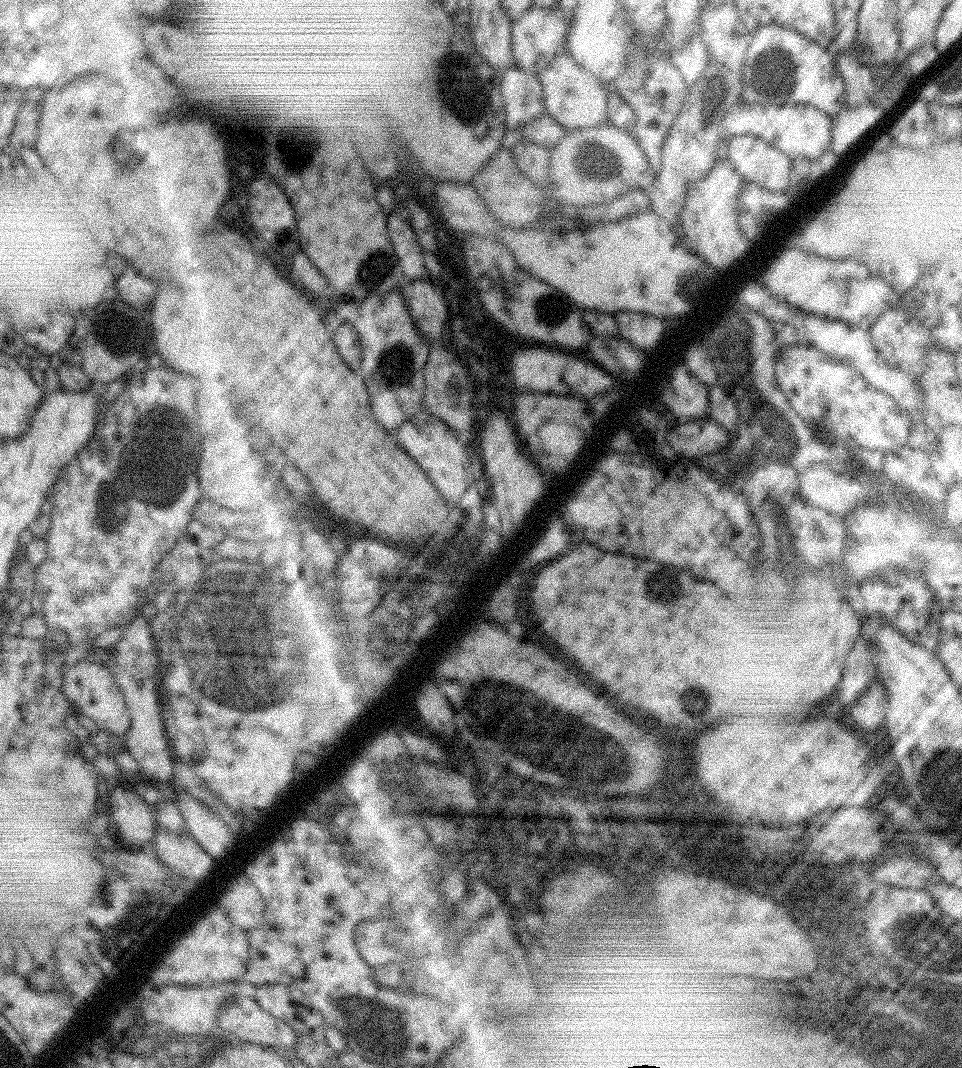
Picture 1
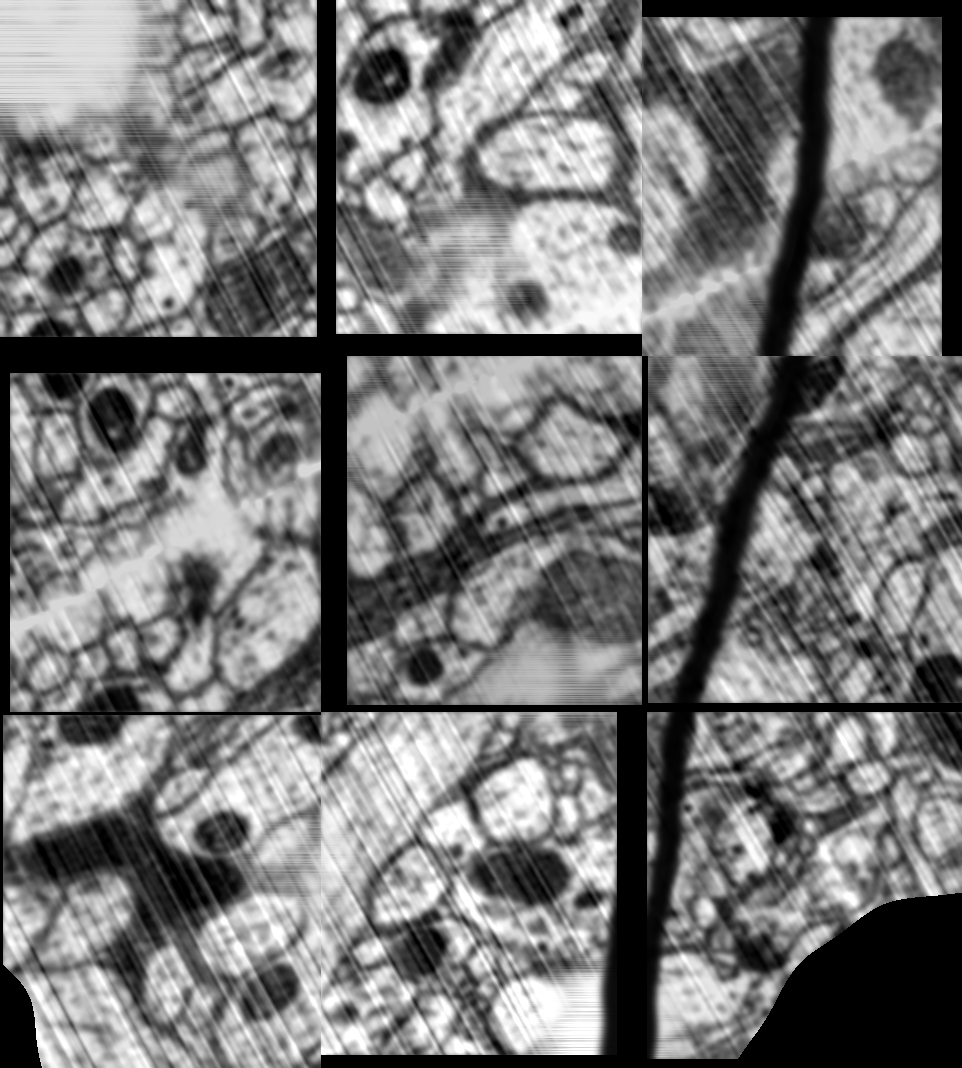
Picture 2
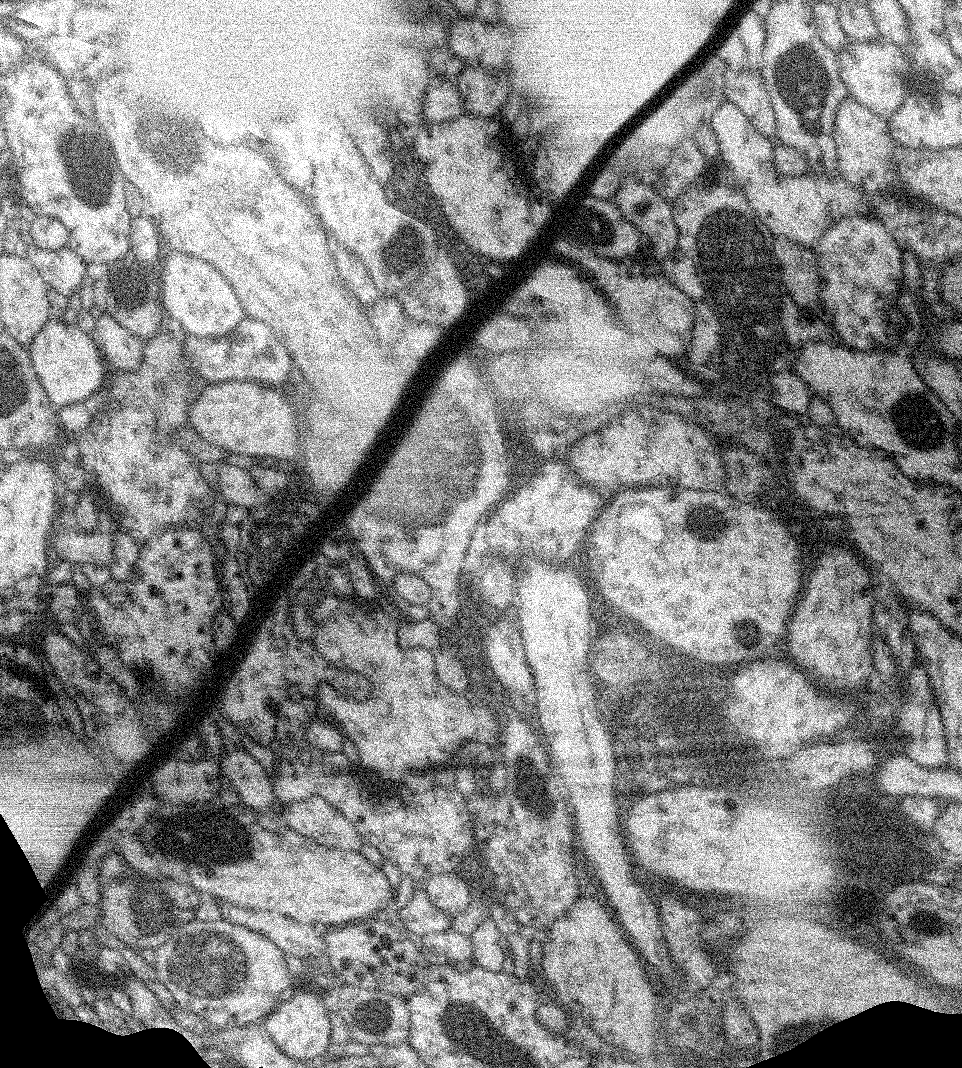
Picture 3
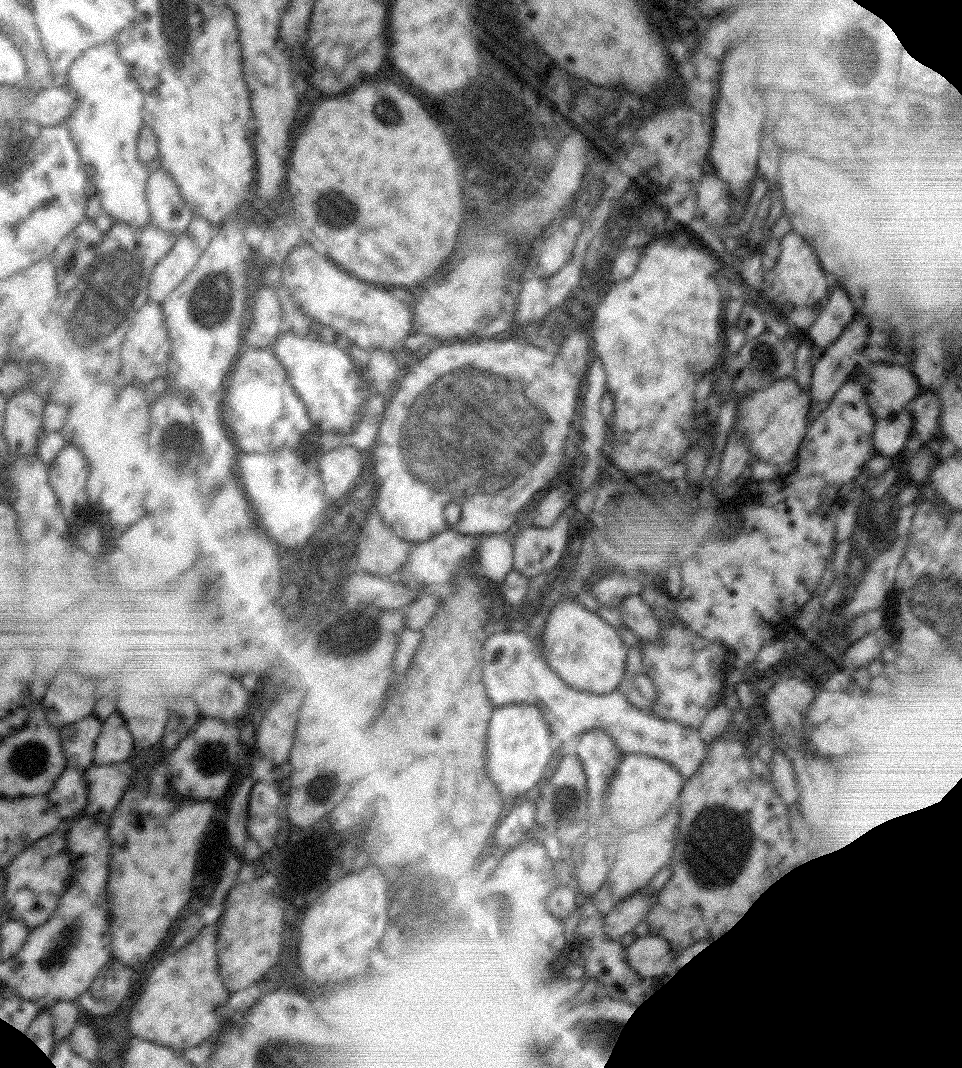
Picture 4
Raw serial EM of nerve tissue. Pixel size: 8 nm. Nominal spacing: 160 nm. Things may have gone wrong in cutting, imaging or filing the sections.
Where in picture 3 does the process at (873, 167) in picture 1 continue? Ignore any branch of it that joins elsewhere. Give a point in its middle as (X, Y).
(831, 33)

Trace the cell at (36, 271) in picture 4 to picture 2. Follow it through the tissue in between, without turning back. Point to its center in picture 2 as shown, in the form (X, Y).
(170, 224)

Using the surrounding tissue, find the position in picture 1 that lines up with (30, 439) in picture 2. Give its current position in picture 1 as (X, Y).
(758, 143)

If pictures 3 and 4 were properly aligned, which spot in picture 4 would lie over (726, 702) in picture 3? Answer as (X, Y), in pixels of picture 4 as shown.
(438, 79)

